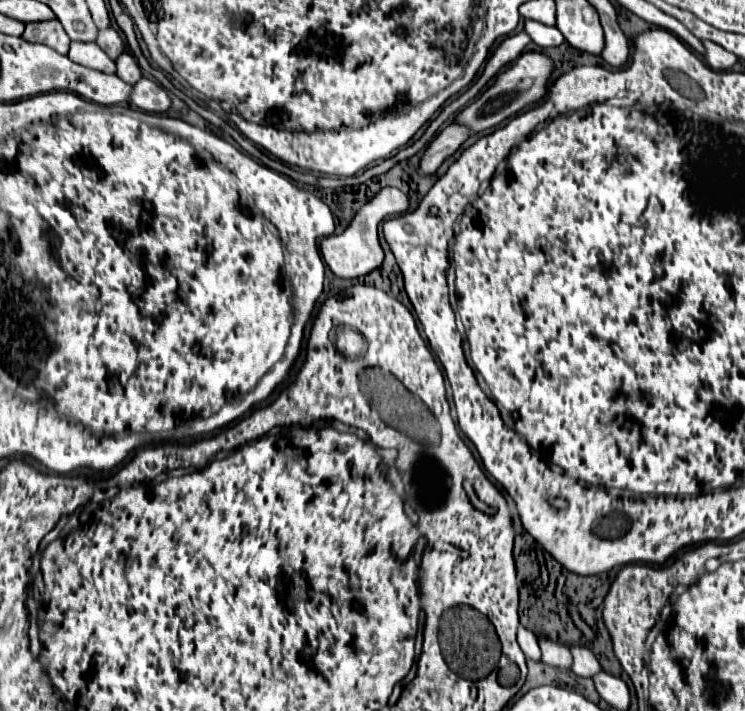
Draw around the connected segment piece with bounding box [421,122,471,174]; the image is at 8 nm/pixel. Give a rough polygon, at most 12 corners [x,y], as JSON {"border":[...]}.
{"border":[[451,122],[425,150],[423,174],[433,174],[471,130]]}

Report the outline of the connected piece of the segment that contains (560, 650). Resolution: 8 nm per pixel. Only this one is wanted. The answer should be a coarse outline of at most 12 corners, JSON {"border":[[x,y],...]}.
{"border":[[539,638],[543,662],[553,668],[571,668],[567,646]]}

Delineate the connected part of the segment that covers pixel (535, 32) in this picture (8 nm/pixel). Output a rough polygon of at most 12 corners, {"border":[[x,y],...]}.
{"border":[[525,22],[525,32],[541,46],[563,44],[563,34],[555,26]]}

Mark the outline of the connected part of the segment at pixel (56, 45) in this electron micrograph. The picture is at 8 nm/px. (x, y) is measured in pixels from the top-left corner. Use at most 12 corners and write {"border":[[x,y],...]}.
{"border":[[59,20],[25,26],[27,42],[69,52],[69,36]]}

